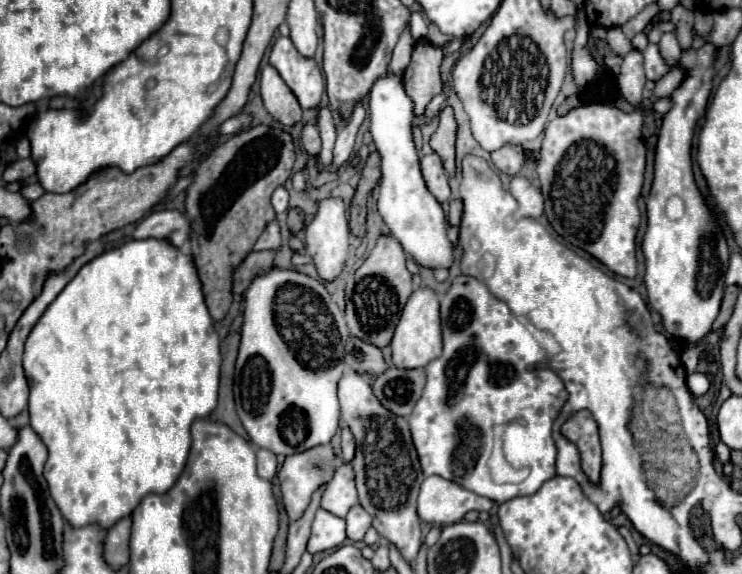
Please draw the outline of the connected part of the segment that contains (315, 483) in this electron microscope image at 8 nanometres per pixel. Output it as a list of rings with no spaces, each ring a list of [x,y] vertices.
[[[323,444],[323,446],[315,446],[315,448],[309,448],[307,452],[299,452],[299,454],[291,454],[285,458],[281,470],[279,470],[279,486],[281,486],[281,494],[283,494],[283,504],[285,504],[285,510],[289,514],[289,520],[297,520],[303,516],[305,508],[309,506],[311,502],[311,494],[331,482],[331,476],[335,474],[335,468],[337,468],[337,454],[333,450],[331,444]]]

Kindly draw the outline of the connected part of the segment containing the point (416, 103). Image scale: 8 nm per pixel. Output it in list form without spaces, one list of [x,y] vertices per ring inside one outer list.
[[[417,42],[413,48],[411,64],[403,72],[407,96],[411,96],[413,112],[421,116],[433,96],[441,92],[441,66],[443,48],[429,42]]]

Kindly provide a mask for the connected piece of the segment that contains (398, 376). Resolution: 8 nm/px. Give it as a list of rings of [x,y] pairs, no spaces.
[[[387,368],[383,376],[377,376],[373,380],[373,394],[379,398],[379,402],[391,410],[397,416],[409,416],[413,412],[413,406],[421,398],[423,386],[425,386],[425,368]]]

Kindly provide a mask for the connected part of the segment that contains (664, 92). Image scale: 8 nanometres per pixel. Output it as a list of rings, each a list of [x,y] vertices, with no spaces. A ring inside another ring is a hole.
[[[681,68],[671,70],[667,76],[663,76],[663,78],[655,84],[655,90],[653,90],[654,96],[656,98],[669,97],[669,94],[681,84],[681,80],[683,80],[683,70],[681,70]]]

